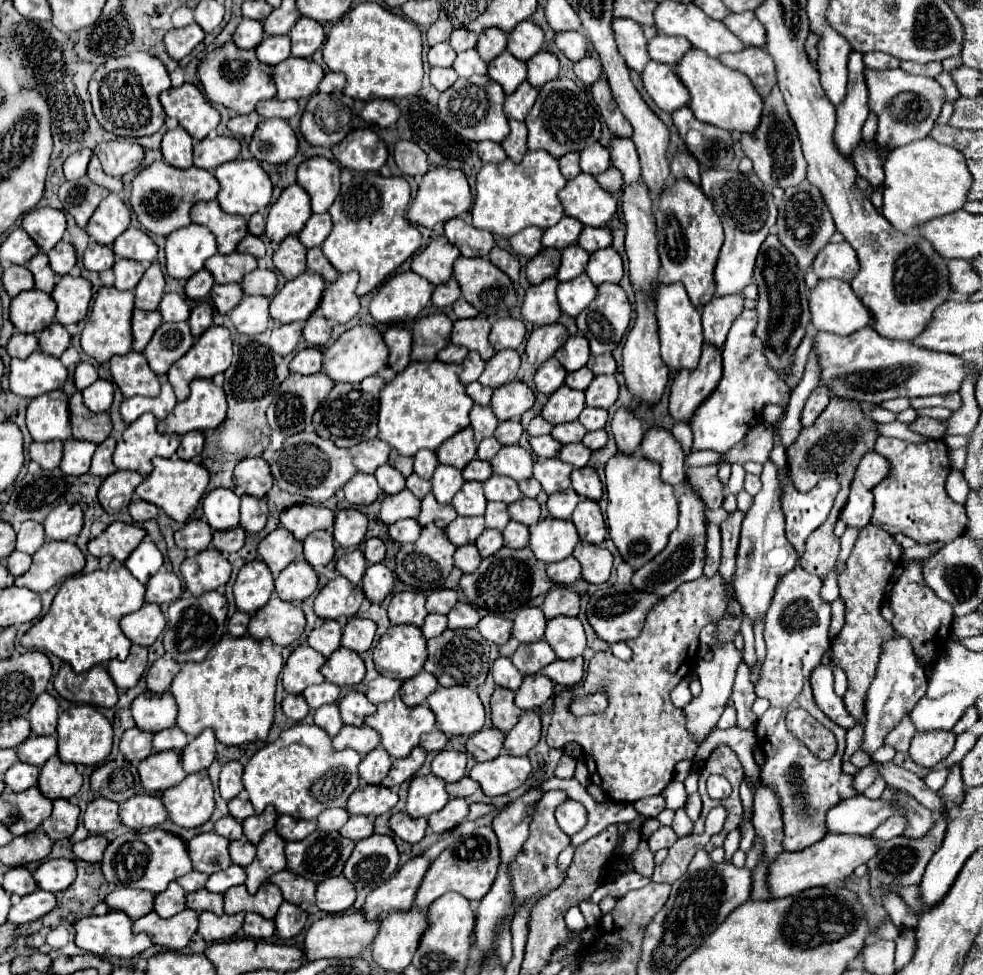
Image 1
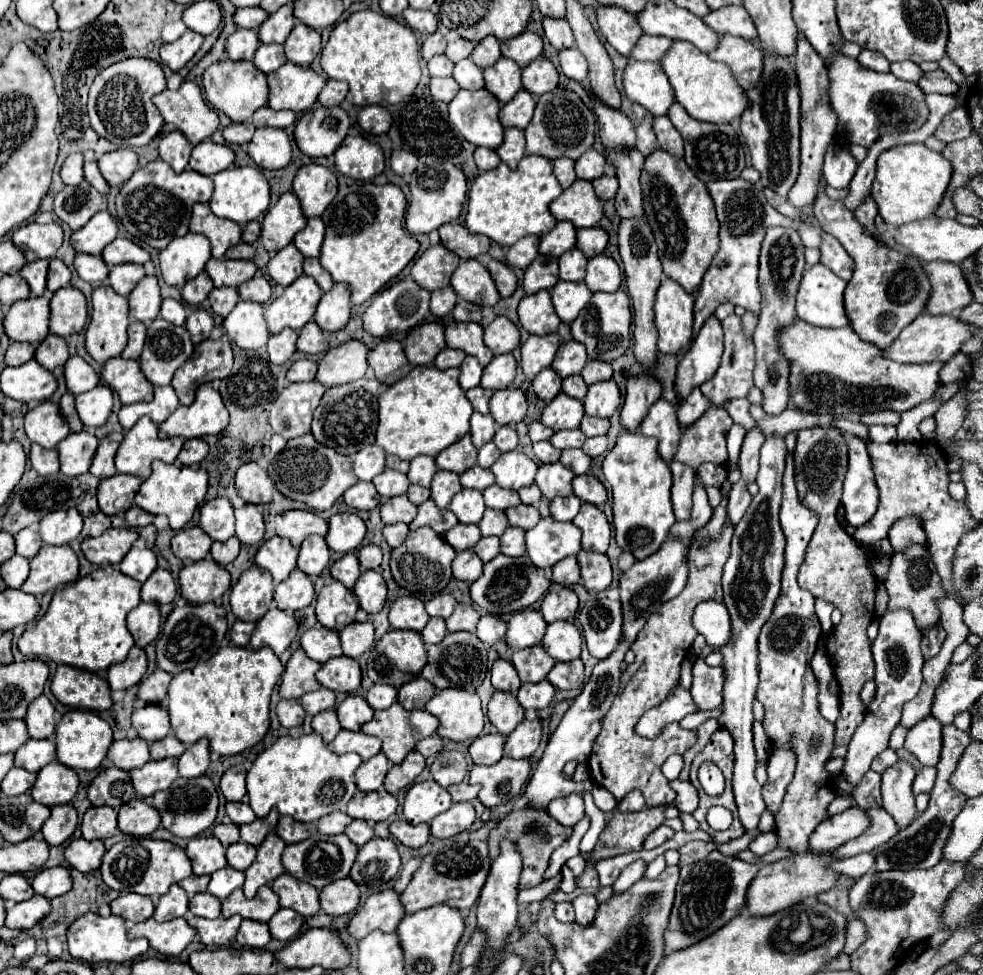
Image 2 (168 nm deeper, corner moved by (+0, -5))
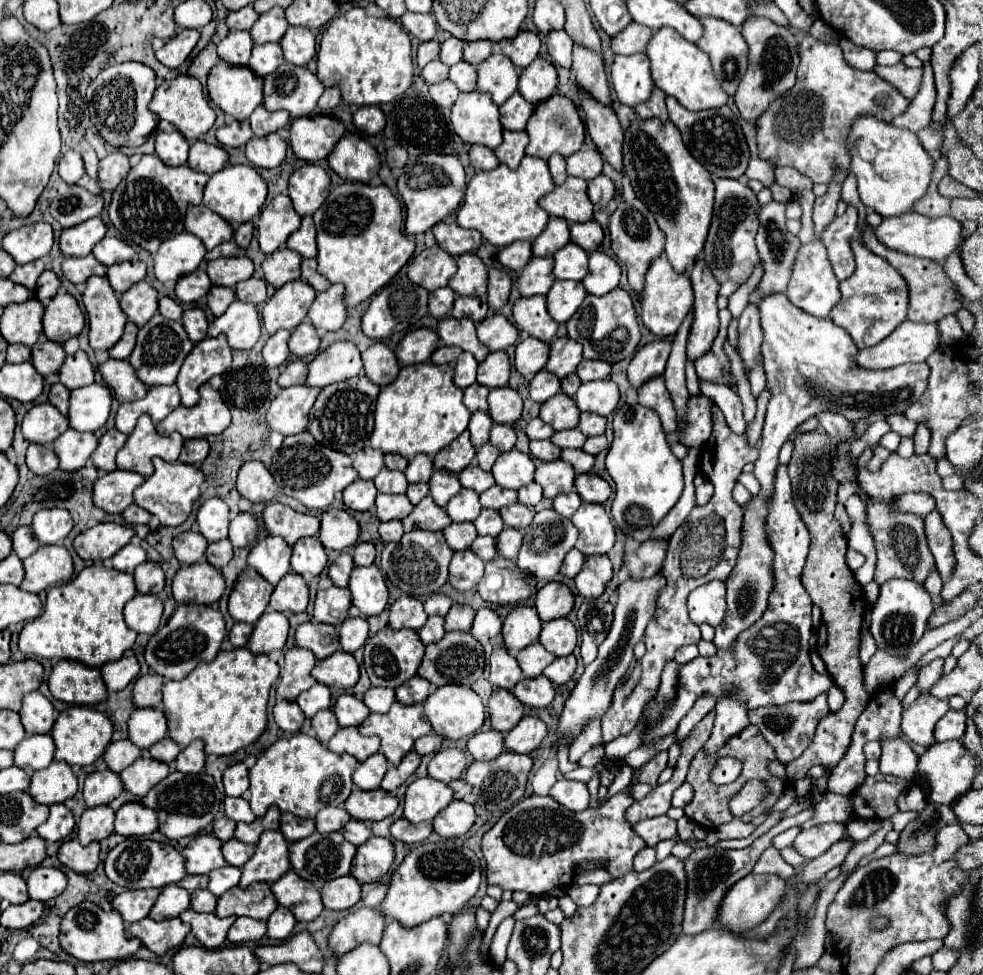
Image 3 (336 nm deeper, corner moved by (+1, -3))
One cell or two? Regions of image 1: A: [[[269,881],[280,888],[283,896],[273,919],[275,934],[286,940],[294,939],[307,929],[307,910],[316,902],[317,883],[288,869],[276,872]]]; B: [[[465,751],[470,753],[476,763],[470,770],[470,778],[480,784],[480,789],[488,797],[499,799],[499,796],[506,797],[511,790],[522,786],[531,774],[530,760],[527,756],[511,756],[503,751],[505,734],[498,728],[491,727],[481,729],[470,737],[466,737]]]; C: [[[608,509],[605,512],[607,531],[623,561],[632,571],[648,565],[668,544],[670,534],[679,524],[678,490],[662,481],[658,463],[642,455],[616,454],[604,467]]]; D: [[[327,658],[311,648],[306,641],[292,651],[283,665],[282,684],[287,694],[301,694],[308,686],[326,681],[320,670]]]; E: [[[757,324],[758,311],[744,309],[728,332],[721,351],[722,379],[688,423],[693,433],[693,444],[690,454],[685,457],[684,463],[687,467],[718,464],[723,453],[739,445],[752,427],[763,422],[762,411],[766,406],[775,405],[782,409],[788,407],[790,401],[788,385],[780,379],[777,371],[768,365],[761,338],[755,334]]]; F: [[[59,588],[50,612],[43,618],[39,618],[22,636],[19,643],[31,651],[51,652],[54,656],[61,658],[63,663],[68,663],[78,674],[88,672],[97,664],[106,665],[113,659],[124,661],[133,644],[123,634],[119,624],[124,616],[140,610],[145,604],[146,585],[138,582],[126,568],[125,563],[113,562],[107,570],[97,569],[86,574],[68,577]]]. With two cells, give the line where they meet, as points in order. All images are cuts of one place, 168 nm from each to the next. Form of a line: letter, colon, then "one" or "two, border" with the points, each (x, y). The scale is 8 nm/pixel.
A: two, border (283, 901), (290, 901), (306, 910)
B: two, border (504, 752), (492, 759), (477, 763)
C: one
D: one
E: two, border (691, 451), (696, 449), (713, 449), (722, 453)
F: one

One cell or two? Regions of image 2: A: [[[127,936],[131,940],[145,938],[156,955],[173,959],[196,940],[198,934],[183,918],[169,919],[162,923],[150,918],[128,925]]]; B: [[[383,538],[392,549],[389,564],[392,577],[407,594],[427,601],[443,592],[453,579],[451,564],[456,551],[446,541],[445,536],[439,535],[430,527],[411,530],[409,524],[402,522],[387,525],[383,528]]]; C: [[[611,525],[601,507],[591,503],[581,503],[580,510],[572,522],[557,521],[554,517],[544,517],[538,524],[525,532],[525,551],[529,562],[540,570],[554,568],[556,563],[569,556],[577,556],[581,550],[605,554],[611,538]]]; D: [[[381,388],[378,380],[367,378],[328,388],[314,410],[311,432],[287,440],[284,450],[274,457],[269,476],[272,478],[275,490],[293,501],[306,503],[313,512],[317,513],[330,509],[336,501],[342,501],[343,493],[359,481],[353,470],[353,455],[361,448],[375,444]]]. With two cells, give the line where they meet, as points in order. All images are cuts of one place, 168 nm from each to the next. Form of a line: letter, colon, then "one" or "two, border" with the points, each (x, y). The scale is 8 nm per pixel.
A: one
B: two, border (410, 529), (403, 541), (392, 549)
C: two, border (570, 522), (579, 529), (579, 546), (581, 549)
D: two, border (311, 432), (319, 442), (333, 448), (340, 454), (351, 457)

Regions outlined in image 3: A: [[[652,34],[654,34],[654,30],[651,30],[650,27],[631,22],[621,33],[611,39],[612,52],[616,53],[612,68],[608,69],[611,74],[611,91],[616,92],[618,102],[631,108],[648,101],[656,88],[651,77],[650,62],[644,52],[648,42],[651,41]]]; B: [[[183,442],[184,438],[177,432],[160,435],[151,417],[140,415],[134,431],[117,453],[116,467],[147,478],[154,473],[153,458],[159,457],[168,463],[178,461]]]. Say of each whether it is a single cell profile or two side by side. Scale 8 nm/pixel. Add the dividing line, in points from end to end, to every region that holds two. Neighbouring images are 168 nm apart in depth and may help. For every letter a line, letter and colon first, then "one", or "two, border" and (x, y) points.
A: two, border (644, 52), (630, 54), (616, 55)
B: one

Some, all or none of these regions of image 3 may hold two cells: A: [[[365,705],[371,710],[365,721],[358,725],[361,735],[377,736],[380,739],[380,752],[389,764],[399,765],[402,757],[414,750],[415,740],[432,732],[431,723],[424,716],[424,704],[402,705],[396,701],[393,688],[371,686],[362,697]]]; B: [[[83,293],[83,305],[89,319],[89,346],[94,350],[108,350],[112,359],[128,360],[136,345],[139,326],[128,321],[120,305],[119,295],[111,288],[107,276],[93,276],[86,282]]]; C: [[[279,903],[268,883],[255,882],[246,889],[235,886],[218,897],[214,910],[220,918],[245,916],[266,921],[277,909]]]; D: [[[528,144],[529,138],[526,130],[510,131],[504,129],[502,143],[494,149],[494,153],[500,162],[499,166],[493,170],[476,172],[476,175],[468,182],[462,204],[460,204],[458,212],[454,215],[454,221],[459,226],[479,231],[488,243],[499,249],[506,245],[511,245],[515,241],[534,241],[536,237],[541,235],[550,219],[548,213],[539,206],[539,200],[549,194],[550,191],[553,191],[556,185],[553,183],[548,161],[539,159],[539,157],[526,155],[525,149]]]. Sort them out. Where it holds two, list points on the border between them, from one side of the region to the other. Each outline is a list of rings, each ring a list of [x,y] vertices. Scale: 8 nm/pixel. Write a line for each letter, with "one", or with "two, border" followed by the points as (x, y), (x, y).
A: two, border (395, 700), (386, 712), (371, 712)
B: two, border (128, 321), (124, 325), (123, 332), (118, 340), (107, 349)
C: one
D: two, border (525, 153), (514, 168), (504, 163), (500, 164)

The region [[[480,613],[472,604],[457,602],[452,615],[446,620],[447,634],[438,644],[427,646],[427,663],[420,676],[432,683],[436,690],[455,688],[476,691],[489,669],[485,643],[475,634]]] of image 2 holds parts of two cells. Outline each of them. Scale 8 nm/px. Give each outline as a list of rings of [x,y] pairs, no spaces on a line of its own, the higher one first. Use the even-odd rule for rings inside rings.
[[[457,602],[452,615],[445,619],[447,632],[468,631],[475,633],[480,616],[472,604]]]
[[[458,631],[444,636],[444,640],[438,644],[427,646],[427,663],[420,676],[432,683],[436,690],[455,688],[476,691],[482,684],[489,669],[488,647],[480,642],[475,633]]]

